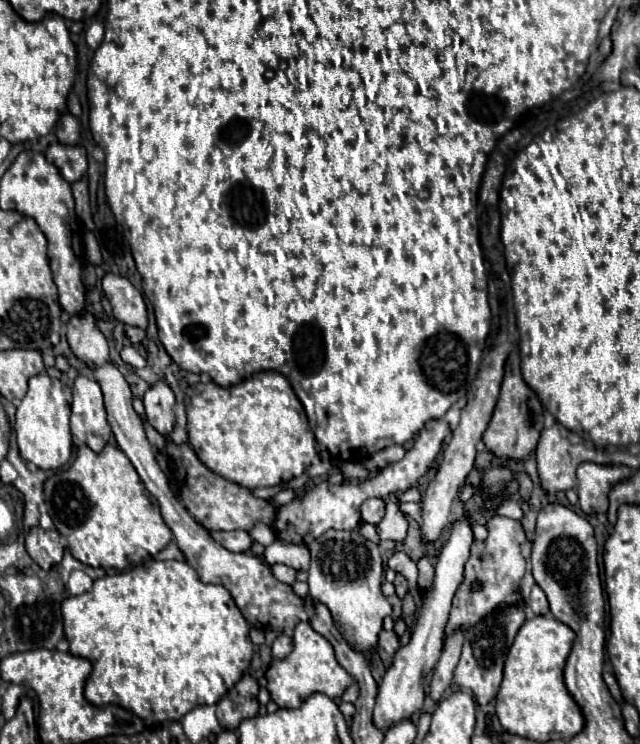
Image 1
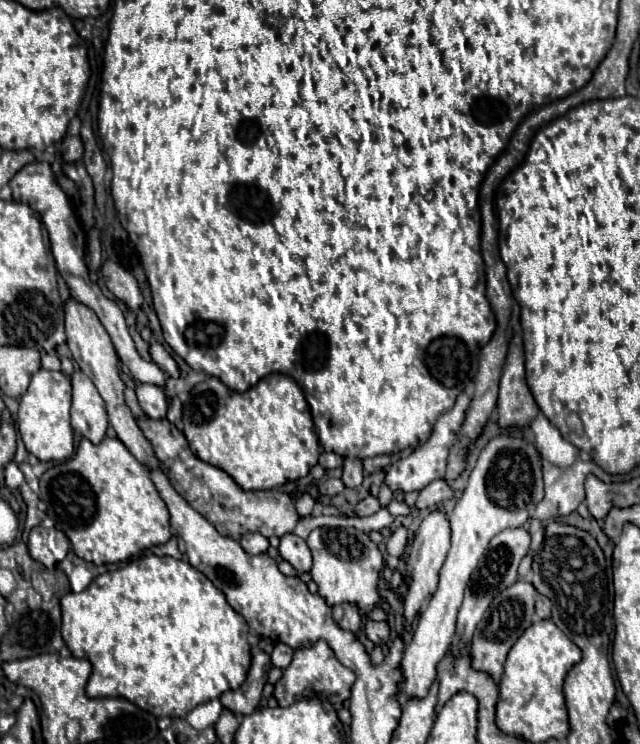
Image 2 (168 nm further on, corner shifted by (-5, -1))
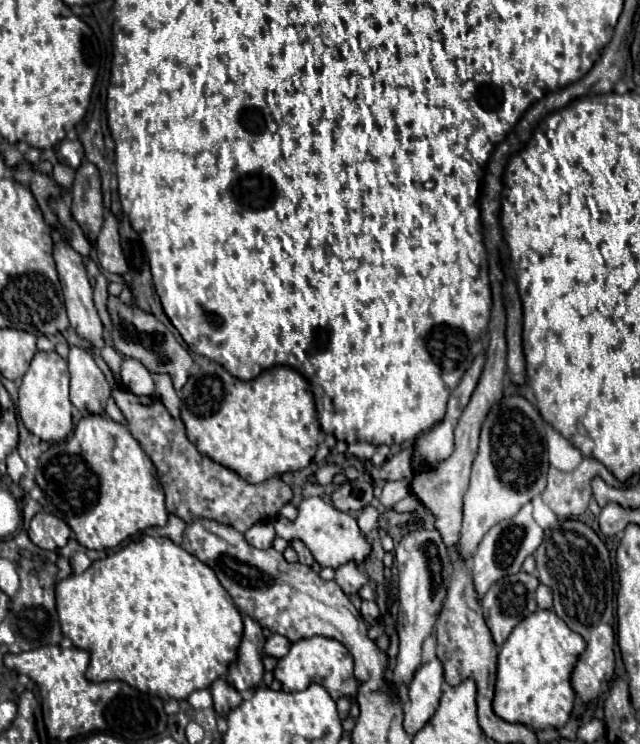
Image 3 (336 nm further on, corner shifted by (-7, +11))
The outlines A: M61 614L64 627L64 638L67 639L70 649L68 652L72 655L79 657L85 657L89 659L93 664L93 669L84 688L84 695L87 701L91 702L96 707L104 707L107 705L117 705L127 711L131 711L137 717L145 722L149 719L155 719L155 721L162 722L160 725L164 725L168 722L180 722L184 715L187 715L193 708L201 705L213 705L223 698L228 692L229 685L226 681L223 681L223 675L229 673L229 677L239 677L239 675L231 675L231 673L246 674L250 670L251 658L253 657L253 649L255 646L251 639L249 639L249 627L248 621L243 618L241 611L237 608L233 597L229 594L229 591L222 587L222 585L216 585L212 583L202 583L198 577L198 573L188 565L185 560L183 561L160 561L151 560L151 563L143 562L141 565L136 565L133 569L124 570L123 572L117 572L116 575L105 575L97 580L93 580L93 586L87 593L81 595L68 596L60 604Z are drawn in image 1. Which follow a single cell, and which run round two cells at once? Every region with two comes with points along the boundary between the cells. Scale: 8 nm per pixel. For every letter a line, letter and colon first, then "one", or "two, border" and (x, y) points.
A: one

